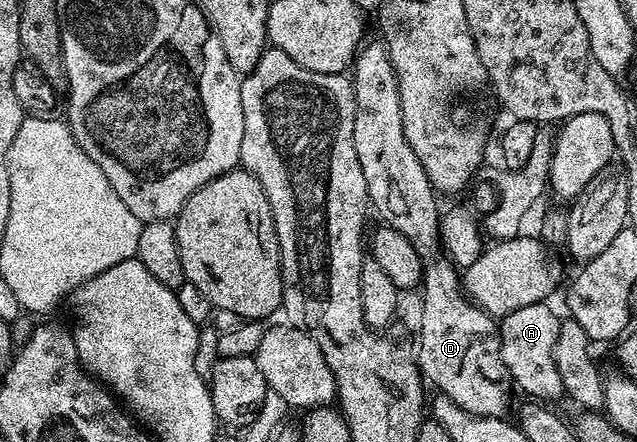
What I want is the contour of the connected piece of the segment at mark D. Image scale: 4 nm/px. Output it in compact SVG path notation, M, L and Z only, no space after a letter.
M372 40L357 54L357 60L354 61L351 66L351 80L353 90L355 91L355 155L359 155L359 167L363 167L363 179L367 179L370 206L375 208L376 213L378 211L381 215L380 220L384 222L384 224L390 225L395 231L399 231L399 235L407 235L411 247L415 247L415 251L419 251L419 255L421 256L421 267L423 270L423 288L420 290L420 293L422 292L421 345L419 341L415 349L417 366L421 368L422 378L424 378L432 388L434 385L434 387L437 388L436 392L440 394L440 396L451 399L456 405L463 407L463 411L467 411L472 417L504 418L506 414L508 414L505 412L509 409L509 389L511 390L511 382L509 380L509 372L507 371L507 363L503 363L503 355L501 354L501 330L493 316L489 313L484 313L478 305L474 305L473 302L465 296L462 274L459 272L457 266L445 256L445 250L441 248L441 218L439 216L439 208L437 209L438 194L435 192L432 183L427 179L427 171L423 171L423 163L419 163L419 155L415 155L411 143L407 143L407 135L403 135L403 111L399 107L399 79L395 75L395 67L389 58L389 50L385 48L380 40L371 41Z

